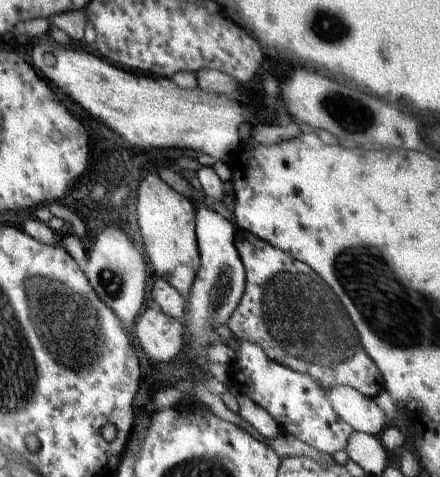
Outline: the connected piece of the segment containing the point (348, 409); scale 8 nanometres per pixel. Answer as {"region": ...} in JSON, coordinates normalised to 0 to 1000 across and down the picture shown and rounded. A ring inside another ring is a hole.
{"region":[[[798,809],[757,811],[741,824],[757,862],[802,901],[861,916],[882,893],[880,870],[848,832],[834,832]]]}

